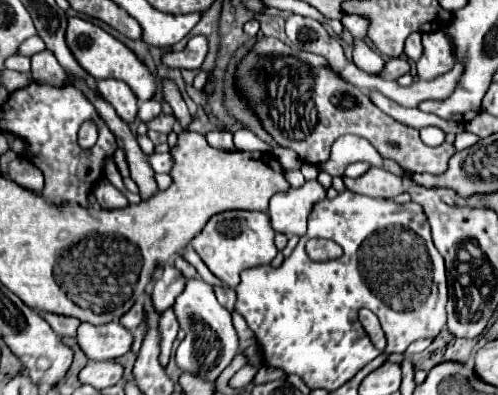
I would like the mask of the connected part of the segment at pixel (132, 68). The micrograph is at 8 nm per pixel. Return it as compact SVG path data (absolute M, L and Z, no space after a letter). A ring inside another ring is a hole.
M71 17L67 27L67 45L75 55L75 59L79 61L79 65L95 79L109 79L109 77L121 79L131 87L131 91L139 101L153 99L157 91L155 73L151 73L151 69L129 47L125 47L113 35L107 35L107 31L103 31L99 25L93 25L91 21L85 21L81 17Z

